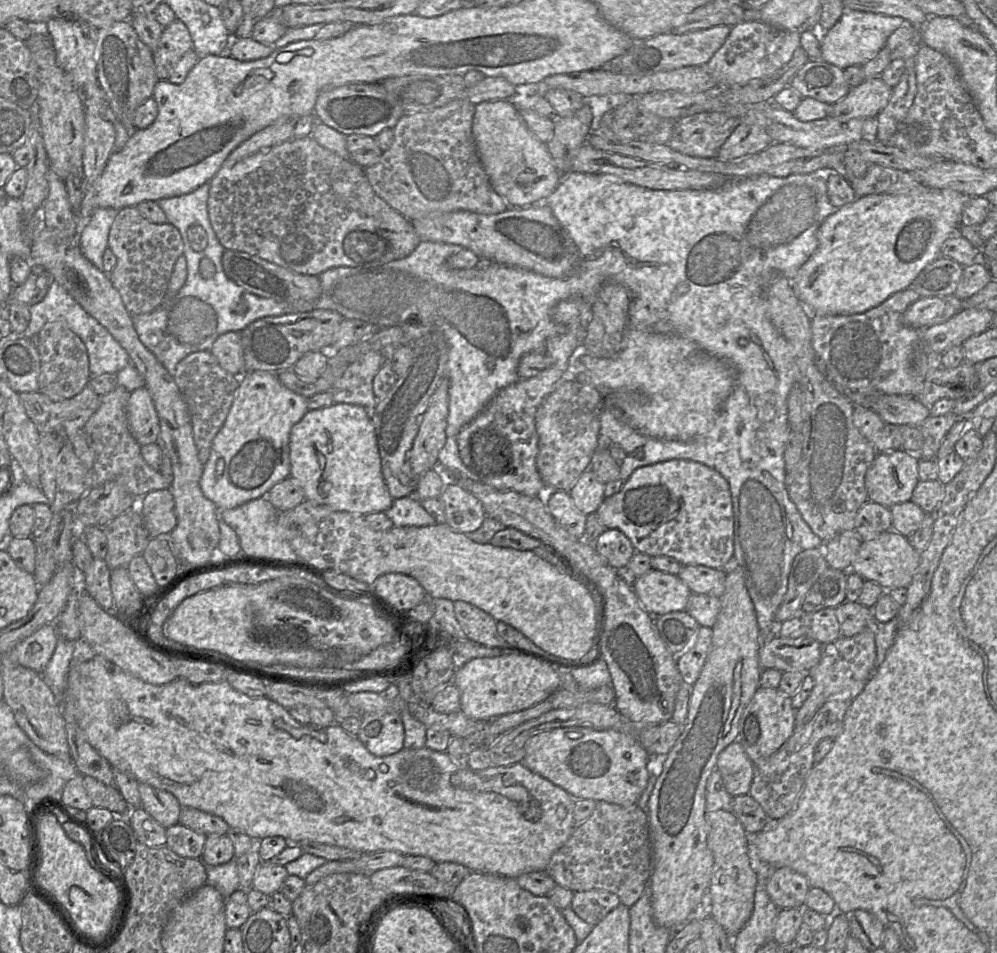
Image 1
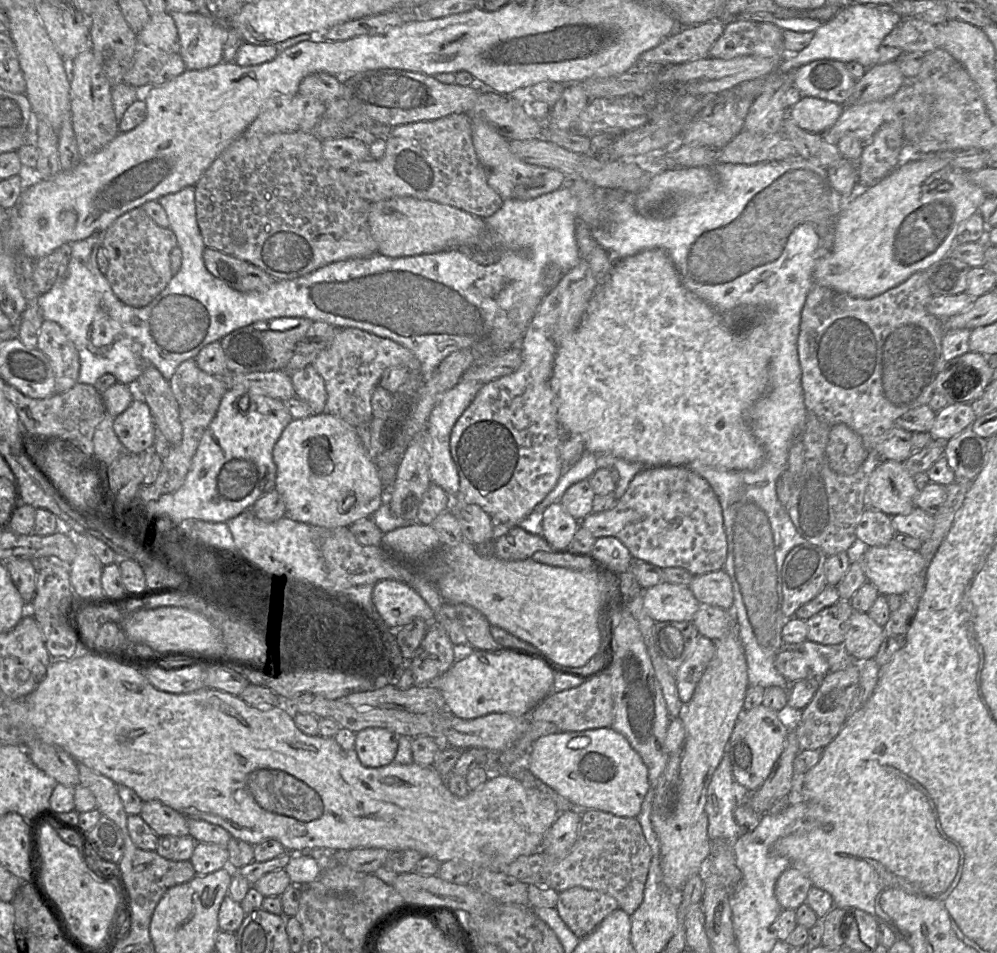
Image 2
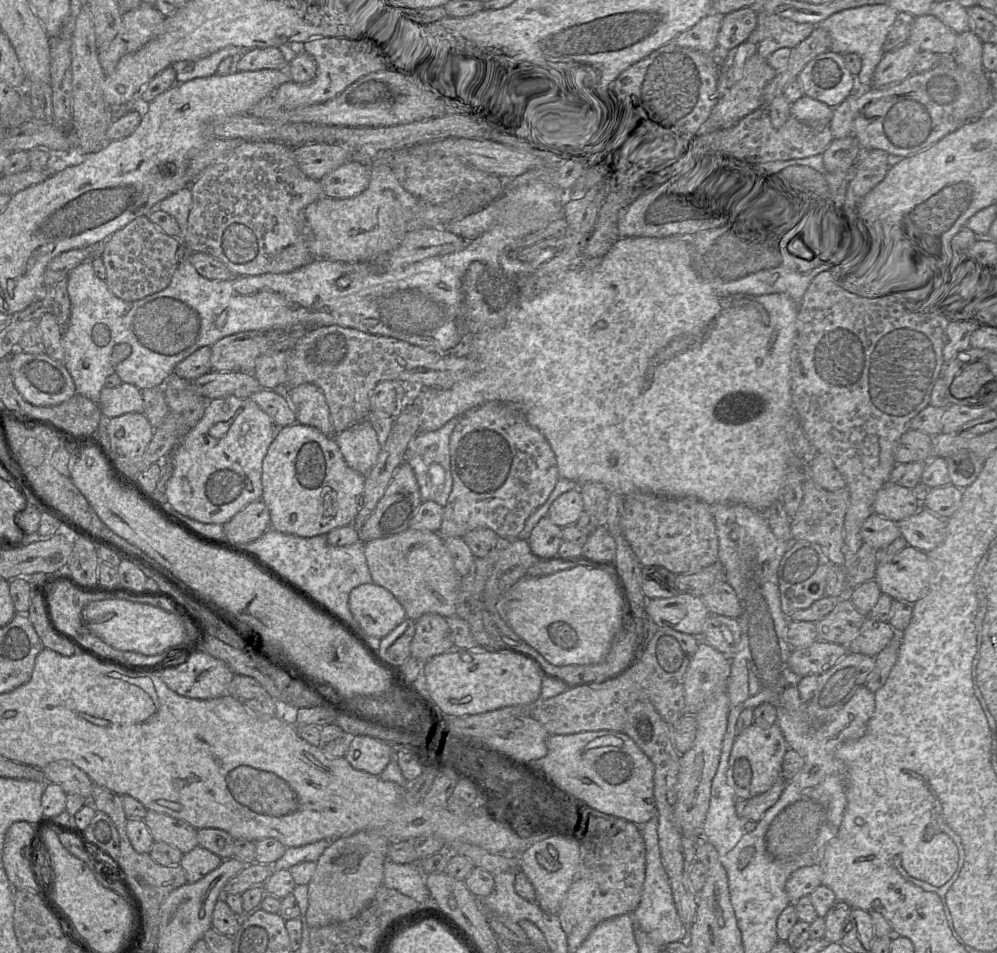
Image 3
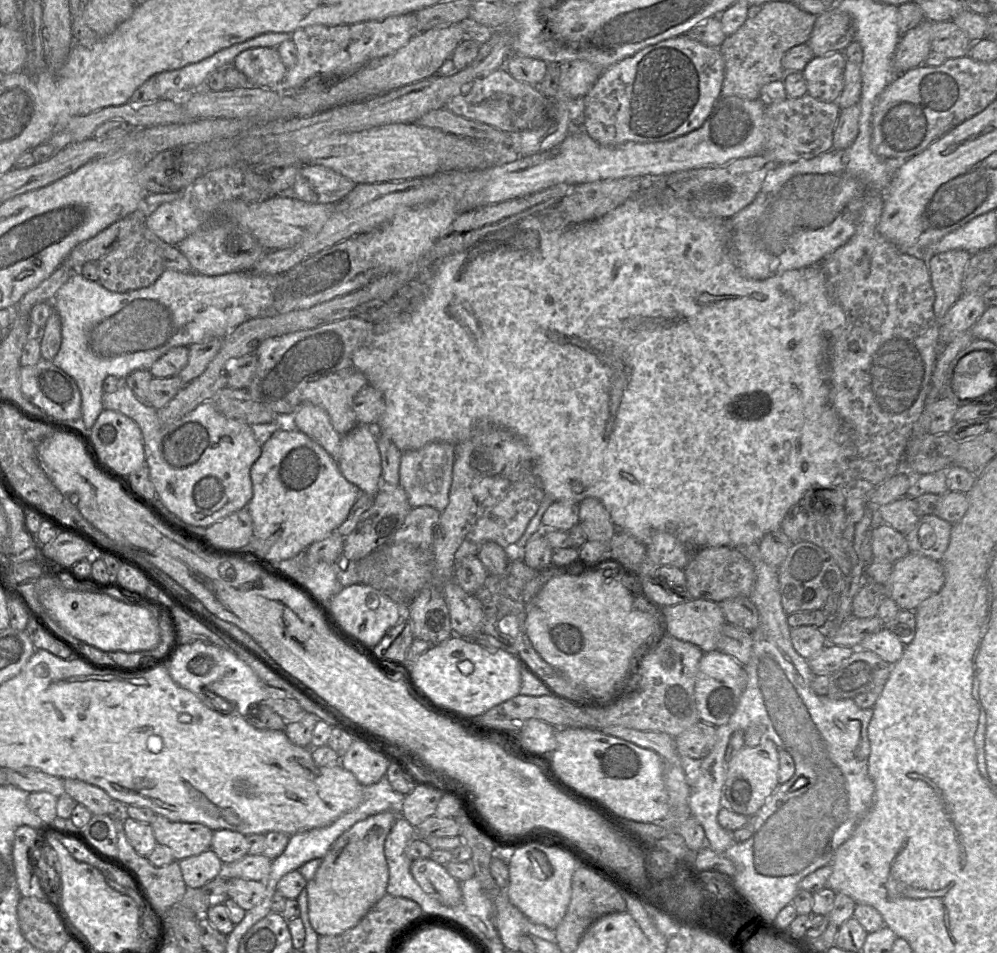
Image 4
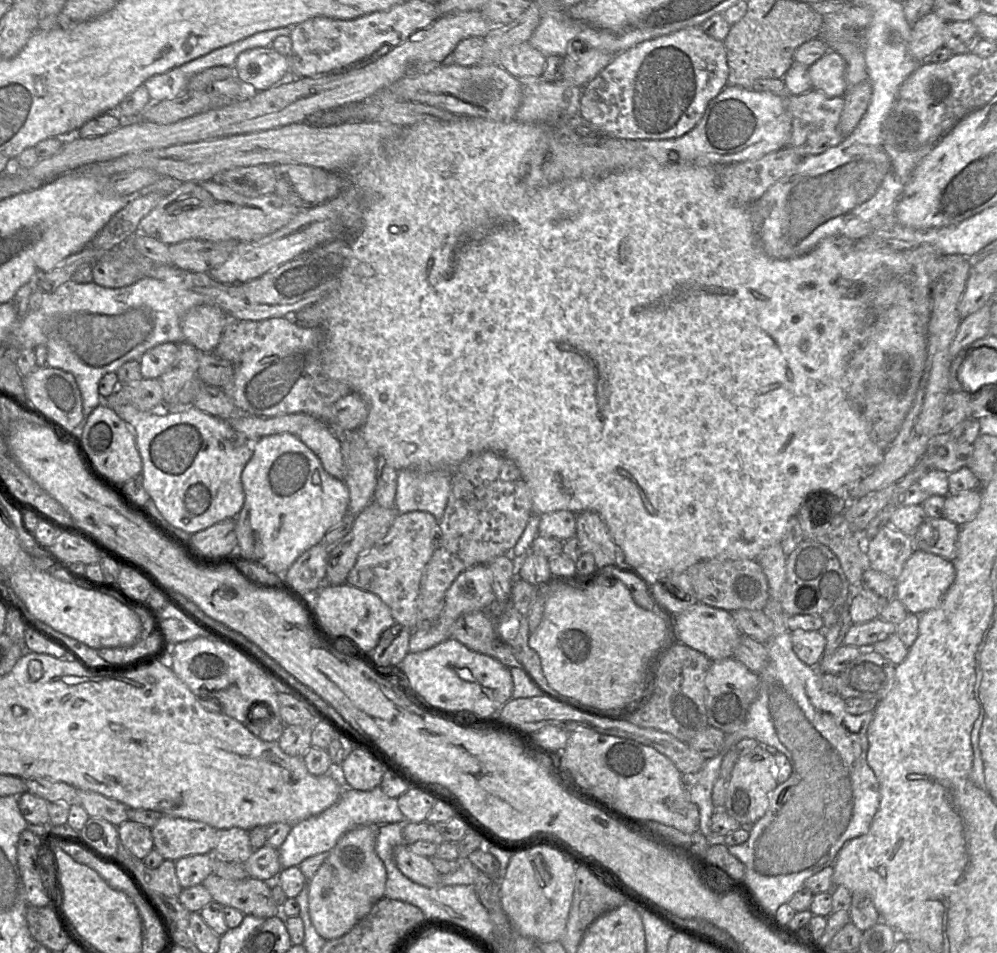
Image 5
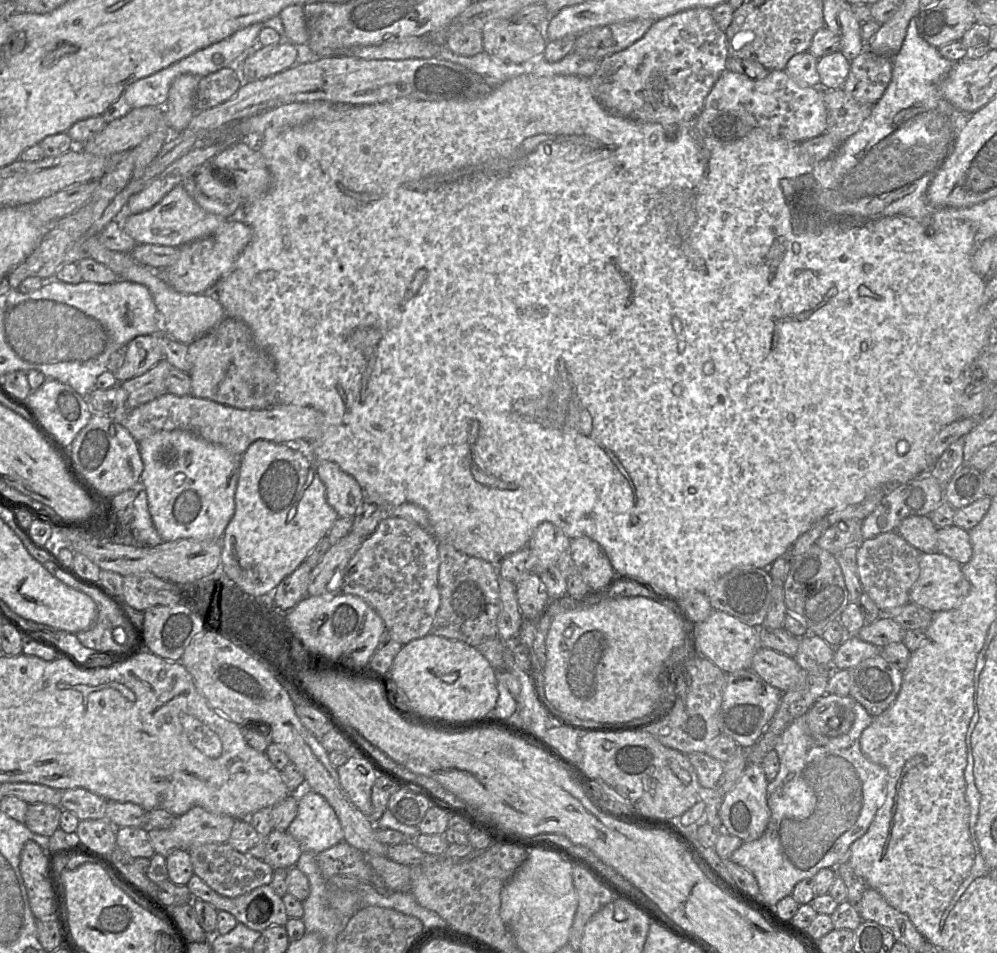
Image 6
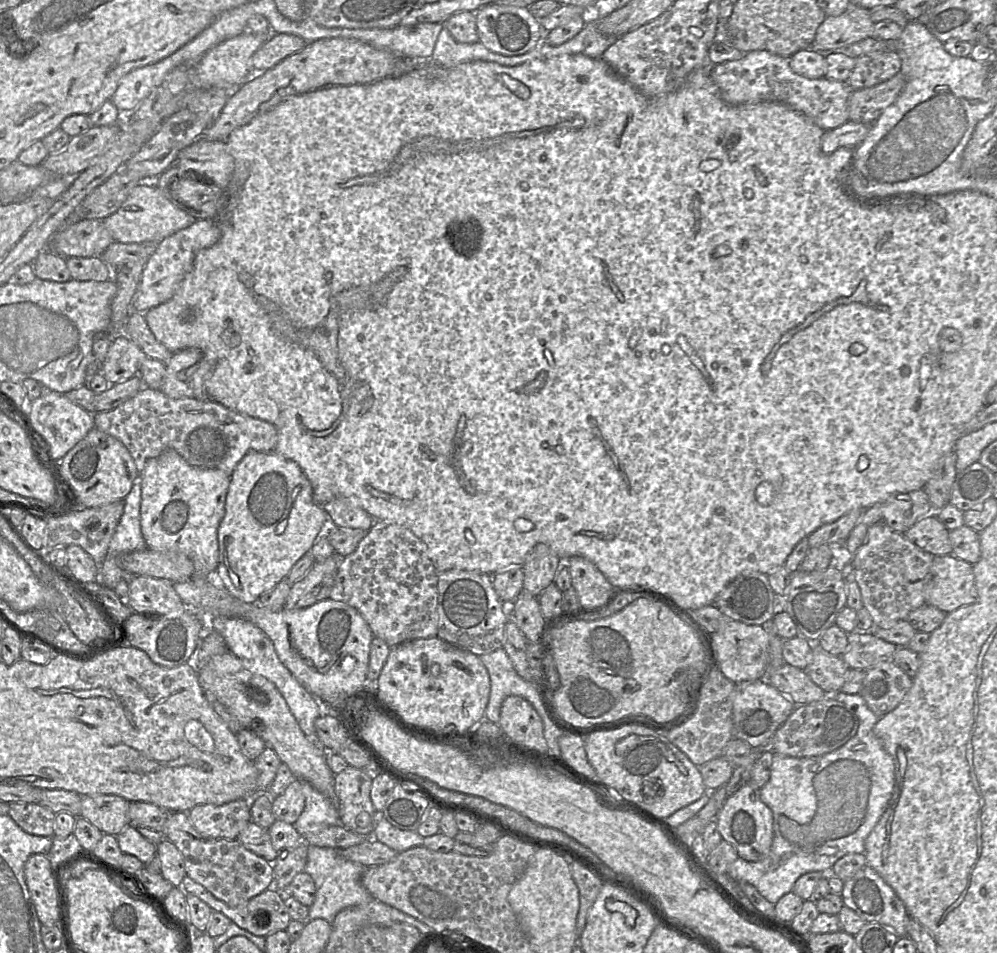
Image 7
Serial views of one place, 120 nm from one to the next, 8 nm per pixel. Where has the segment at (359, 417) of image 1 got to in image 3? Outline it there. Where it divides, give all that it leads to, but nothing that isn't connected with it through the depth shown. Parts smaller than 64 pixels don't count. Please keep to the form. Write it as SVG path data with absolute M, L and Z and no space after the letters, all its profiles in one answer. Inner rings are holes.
M298 422L278 427L262 462L261 499L270 512L270 527L276 531L300 537L326 535L333 529L351 525L359 511L366 476L345 461L334 436L327 436L315 427Z

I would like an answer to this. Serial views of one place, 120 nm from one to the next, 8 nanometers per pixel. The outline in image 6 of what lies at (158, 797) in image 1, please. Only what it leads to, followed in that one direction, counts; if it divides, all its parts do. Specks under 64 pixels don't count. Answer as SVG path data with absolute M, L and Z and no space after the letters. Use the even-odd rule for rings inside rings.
M194 806L177 816L170 828L153 829L148 836L155 853L167 857L176 850L189 851L203 844L227 843L236 821L229 815Z

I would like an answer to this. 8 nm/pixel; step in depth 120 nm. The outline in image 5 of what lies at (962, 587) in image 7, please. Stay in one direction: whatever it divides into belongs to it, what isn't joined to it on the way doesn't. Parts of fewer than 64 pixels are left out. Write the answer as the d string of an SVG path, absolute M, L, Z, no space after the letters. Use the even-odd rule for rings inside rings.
M915 549L896 581L895 598L904 605L910 614L919 616L941 604L944 595L954 583L955 576L956 572L952 561Z

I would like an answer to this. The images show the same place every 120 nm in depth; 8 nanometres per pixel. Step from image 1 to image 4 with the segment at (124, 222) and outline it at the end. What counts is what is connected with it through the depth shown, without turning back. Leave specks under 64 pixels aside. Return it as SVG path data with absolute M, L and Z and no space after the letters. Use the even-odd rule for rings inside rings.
M142 224L97 262L98 282L107 290L117 293L152 285L166 269L158 254L158 247L163 242L145 224Z

